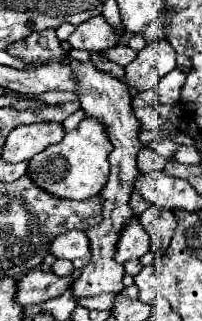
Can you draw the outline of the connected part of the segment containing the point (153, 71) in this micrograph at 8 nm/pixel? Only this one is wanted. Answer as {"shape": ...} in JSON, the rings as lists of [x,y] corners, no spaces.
{"shape":[[[167,38],[147,44],[143,50],[139,50],[137,58],[125,66],[125,78],[137,92],[155,88],[159,80],[175,68],[175,56],[177,54]]]}

